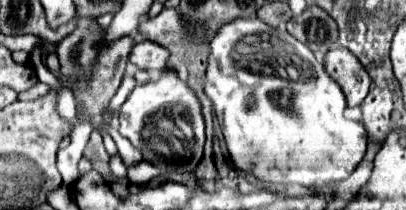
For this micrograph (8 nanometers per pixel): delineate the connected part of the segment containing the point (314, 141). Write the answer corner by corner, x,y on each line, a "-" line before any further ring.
237,18
235,22
227,22
209,42
205,94
213,102
229,150
235,152
235,158
241,158
245,166
249,166
251,160
253,164
257,162
257,166
271,166
267,158
273,154
281,162
279,166
283,168
279,168
279,172
285,172
285,178
293,178
295,184
313,188
347,178
365,154
367,132
361,122
349,122
343,116
345,96
339,84
327,76
323,64
305,48
305,44
295,40
287,30
271,28
259,18

